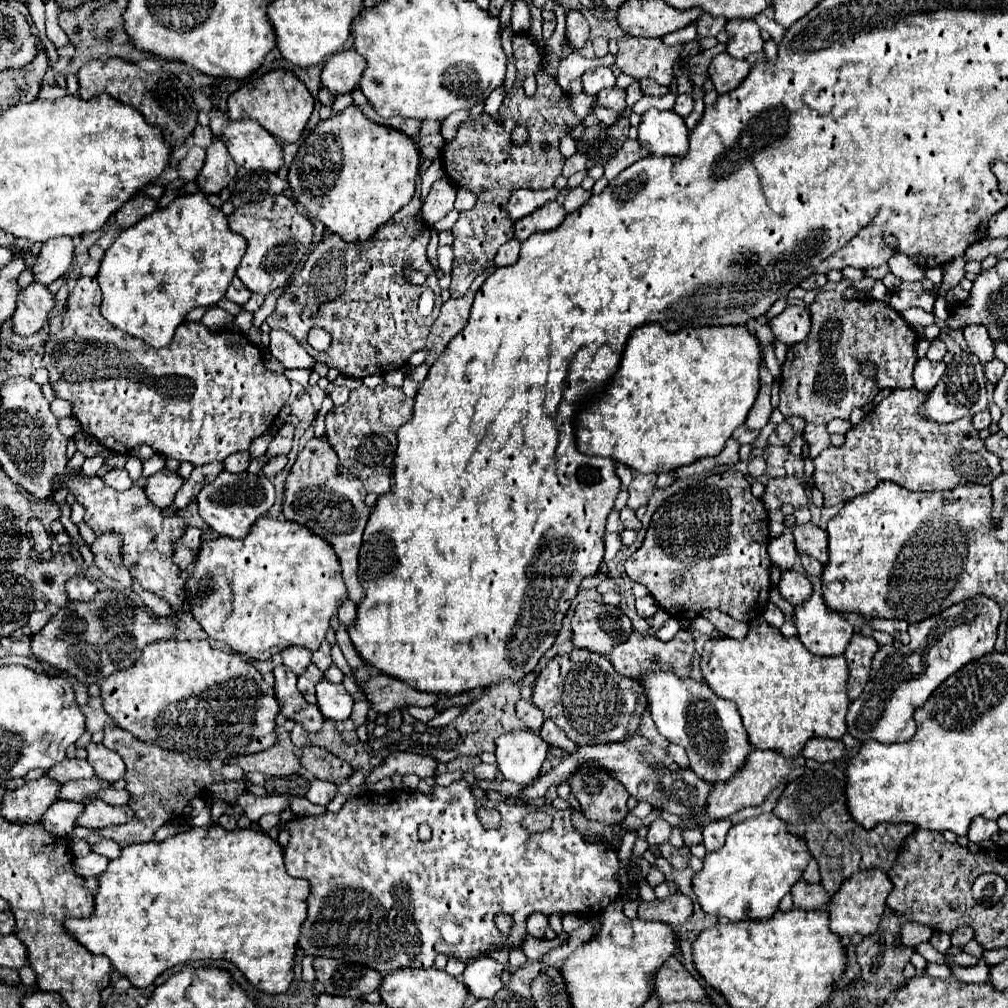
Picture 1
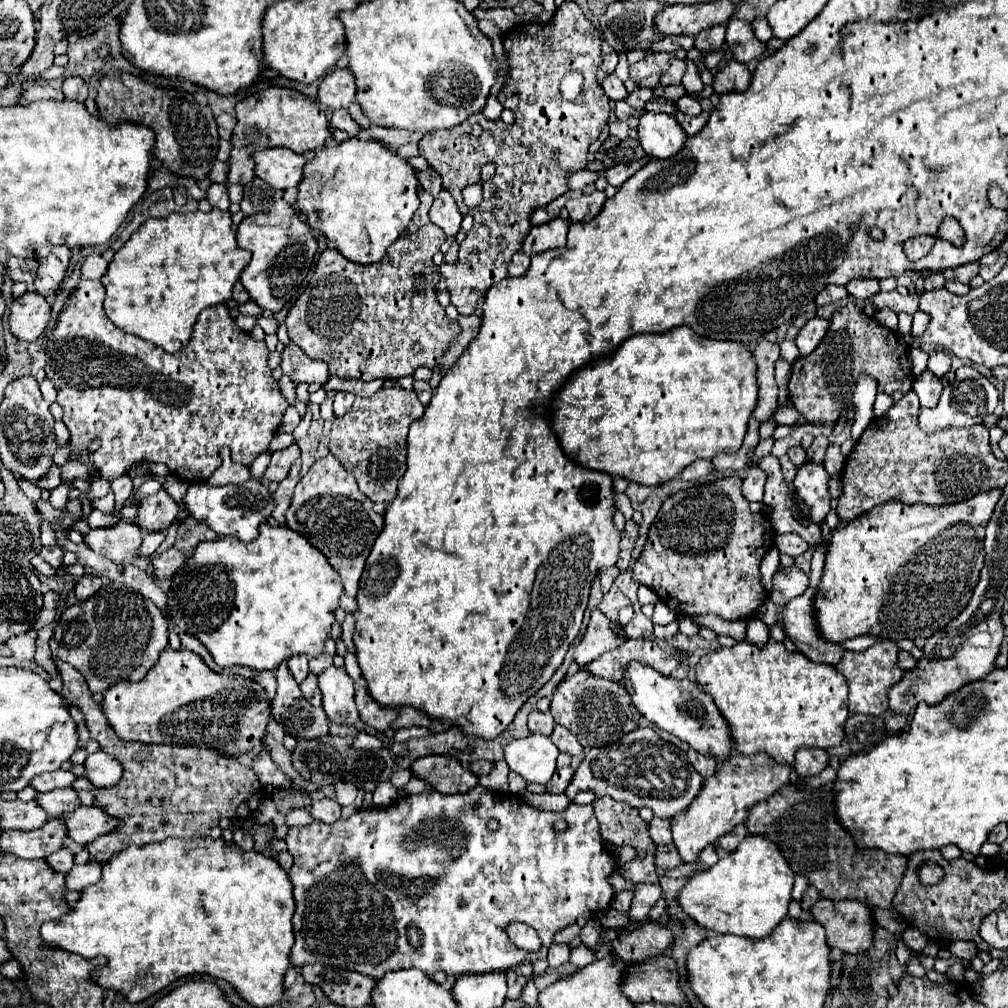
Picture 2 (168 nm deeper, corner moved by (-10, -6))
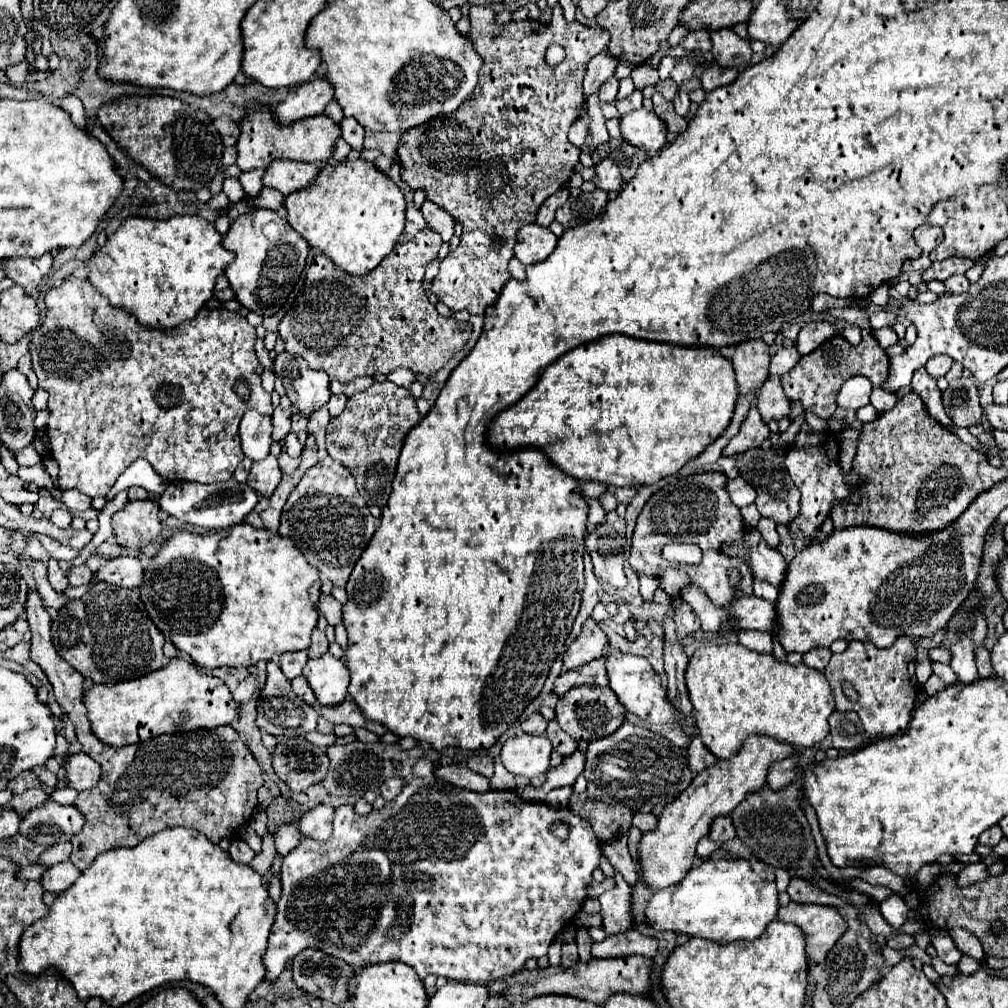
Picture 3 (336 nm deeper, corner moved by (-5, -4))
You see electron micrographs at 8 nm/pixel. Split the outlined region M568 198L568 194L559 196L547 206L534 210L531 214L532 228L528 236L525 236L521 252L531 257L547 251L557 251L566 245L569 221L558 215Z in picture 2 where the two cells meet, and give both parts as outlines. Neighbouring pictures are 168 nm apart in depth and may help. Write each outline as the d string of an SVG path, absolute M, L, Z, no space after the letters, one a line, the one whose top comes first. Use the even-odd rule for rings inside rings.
M568 194L559 196L552 203L548 203L547 206L534 210L533 214L531 214L532 226L540 226L554 218L559 218L559 212L567 204L568 198Z
M560 217L540 226L532 226L528 236L525 236L521 252L531 257L547 251L557 251L566 245L568 227L569 221Z

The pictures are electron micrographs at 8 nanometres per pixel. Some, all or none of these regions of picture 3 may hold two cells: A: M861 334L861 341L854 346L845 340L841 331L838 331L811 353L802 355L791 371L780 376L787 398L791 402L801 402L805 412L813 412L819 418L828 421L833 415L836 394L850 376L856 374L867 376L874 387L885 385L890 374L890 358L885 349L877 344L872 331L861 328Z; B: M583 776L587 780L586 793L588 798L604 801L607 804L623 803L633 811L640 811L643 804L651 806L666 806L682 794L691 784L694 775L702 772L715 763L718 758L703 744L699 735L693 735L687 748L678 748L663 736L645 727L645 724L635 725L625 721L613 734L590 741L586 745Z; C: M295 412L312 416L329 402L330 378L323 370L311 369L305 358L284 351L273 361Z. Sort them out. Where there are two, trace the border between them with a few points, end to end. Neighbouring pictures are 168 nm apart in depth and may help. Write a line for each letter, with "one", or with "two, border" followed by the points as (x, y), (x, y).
A: one
B: two, border (687, 748), (685, 753), (688, 768), (694, 774)
C: one

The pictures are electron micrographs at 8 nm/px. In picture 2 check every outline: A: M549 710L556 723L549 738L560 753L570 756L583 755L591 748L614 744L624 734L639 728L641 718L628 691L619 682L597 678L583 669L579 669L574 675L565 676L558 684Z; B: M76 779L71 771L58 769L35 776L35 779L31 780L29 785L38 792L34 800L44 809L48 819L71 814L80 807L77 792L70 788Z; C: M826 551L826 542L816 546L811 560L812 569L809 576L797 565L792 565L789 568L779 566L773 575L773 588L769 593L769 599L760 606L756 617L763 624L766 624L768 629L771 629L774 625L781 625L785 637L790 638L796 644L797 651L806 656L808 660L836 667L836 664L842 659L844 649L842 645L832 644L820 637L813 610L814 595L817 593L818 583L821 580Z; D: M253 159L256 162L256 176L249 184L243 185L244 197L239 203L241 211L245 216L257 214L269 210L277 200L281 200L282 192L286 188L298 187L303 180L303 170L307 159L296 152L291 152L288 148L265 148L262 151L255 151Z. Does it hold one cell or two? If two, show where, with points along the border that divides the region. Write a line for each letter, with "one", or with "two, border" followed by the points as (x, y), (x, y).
A: two, border (556, 724), (563, 725), (585, 750)
B: two, border (69, 787), (60, 787), (38, 793)
C: two, border (809, 576), (806, 589), (781, 606), (769, 599)
D: two, border (256, 176), (268, 183), (279, 190)

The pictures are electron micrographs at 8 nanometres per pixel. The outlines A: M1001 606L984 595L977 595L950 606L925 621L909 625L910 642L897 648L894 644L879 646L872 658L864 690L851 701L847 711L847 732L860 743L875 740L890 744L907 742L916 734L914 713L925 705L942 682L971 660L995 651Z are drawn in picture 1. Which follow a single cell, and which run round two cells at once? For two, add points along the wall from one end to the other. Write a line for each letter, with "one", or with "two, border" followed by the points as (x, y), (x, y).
A: one

